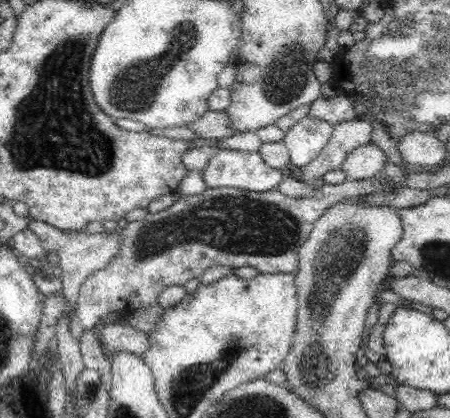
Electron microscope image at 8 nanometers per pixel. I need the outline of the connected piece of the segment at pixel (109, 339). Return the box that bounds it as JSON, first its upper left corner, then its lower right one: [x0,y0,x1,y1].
[101,323,147,356]

